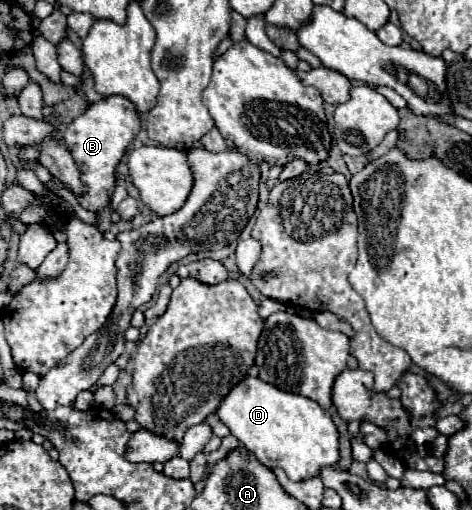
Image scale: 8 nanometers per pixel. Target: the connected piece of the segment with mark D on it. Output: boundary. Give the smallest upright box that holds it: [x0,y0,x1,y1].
[216,378,340,482]

